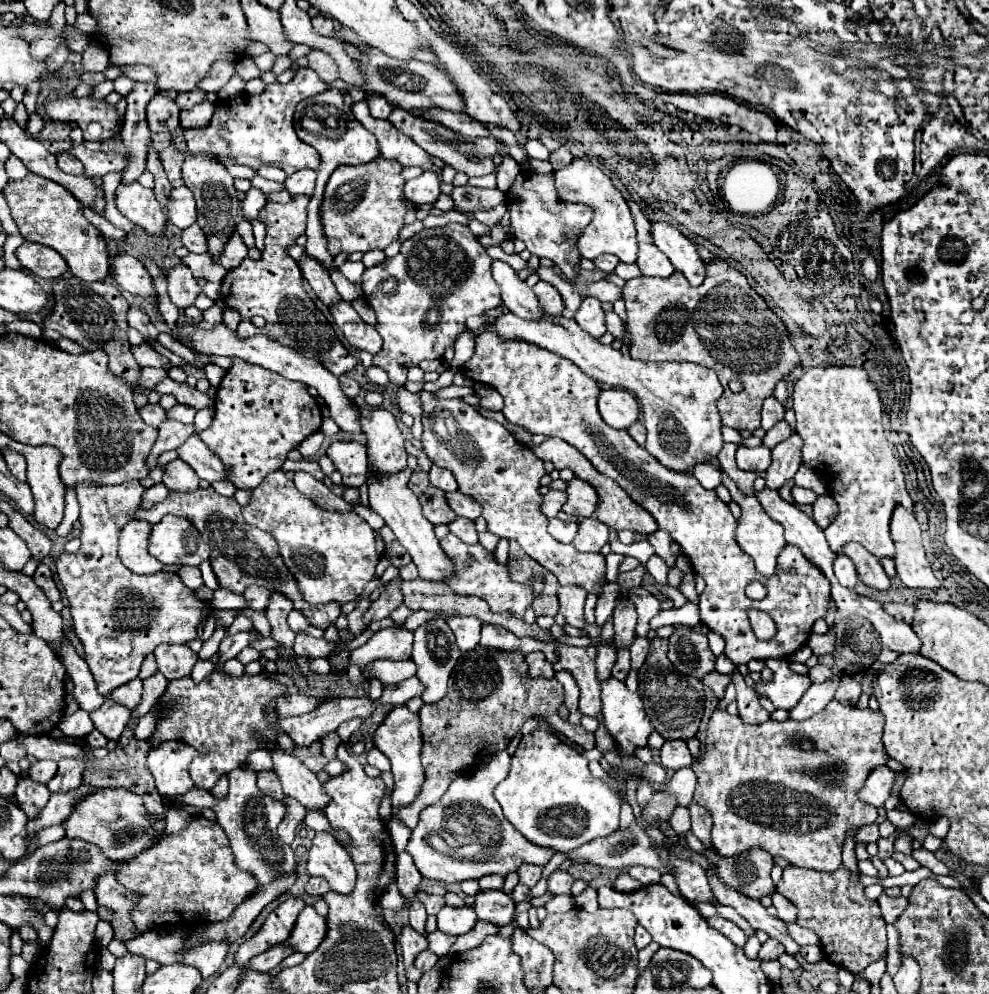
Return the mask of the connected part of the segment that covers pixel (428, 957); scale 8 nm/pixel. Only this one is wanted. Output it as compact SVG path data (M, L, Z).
M425 950L425 952L421 952L421 954L415 958L415 968L421 970L421 972L429 972L429 970L437 964L437 960L439 960L439 958L437 958L433 952Z

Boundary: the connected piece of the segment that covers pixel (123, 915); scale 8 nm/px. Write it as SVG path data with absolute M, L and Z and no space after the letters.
M107 872L103 876L99 876L97 888L95 888L95 896L99 906L107 906L107 910L111 912L111 926L115 930L115 938L123 944L127 944L127 940L133 940L135 936L139 936L141 932L135 930L133 920L131 920L131 912L135 910L135 904L139 904L139 894L123 888L115 874Z

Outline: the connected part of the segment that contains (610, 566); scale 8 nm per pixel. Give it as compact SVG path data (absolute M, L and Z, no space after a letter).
M610 552L605 556L607 568L606 568L606 580L607 582L617 582L618 579L618 567L622 560L624 559L624 555Z

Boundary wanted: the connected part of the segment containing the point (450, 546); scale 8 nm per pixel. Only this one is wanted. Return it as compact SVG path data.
M447 534L445 538L439 540L441 548L447 552L447 556L455 562L455 570L457 576L451 580L451 590L457 594L473 594L483 598L493 612L511 612L513 616L523 618L525 610L533 606L535 596L539 596L539 592L543 590L543 576L531 576L531 580L527 580L525 584L513 582L511 580L511 572L507 564L499 564L495 560L493 552L487 552L479 542L477 544L463 544L463 540L459 540L455 534Z

